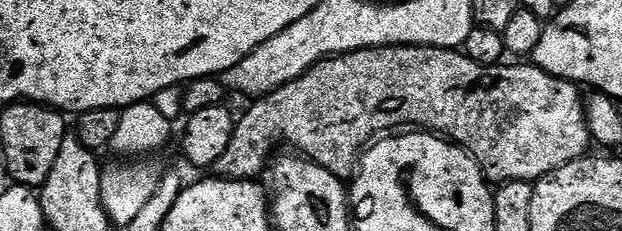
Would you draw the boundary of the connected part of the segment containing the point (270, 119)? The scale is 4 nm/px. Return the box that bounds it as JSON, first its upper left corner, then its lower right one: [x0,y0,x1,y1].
[213,45,592,183]

